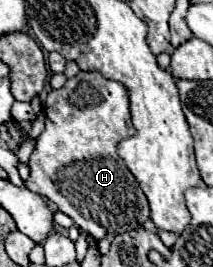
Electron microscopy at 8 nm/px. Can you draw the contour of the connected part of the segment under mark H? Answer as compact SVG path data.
M79 72L75 78L69 78L63 88L49 92L43 112L47 116L47 122L31 154L31 176L25 186L31 192L41 194L49 202L53 202L57 210L67 214L81 230L91 234L95 240L101 240L99 228L105 228L107 236L113 236L143 226L143 222L149 218L147 198L139 188L135 176L117 156L117 144L135 134L133 122L129 118L129 96L125 92L125 86L103 78L99 72Z

